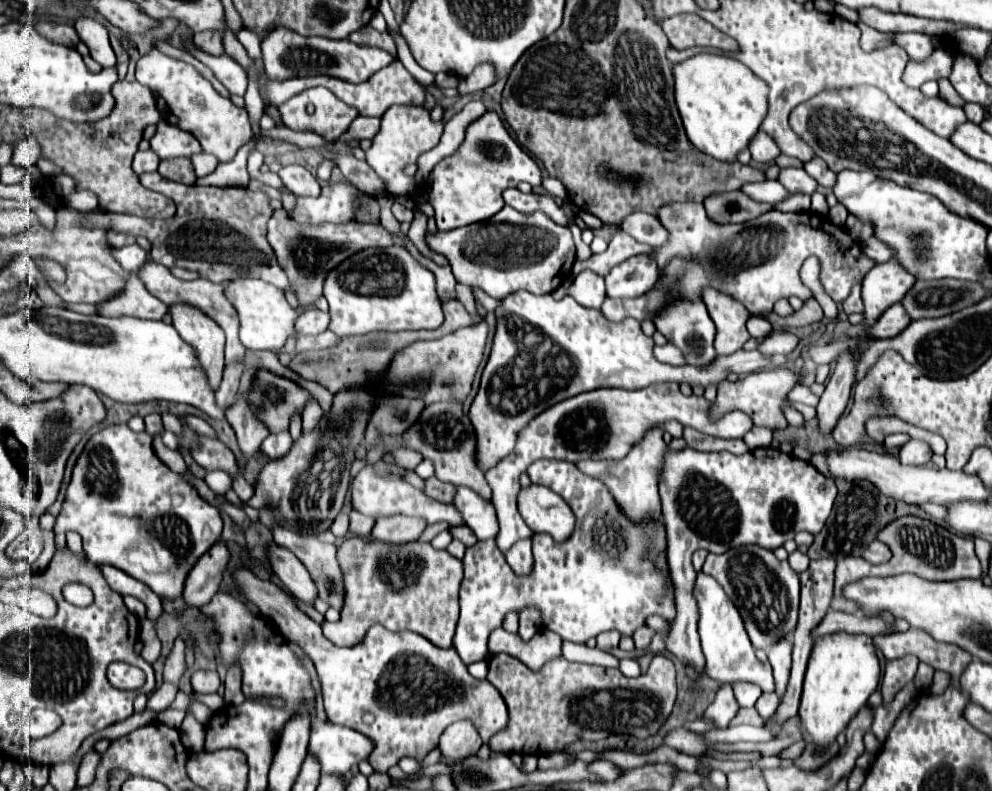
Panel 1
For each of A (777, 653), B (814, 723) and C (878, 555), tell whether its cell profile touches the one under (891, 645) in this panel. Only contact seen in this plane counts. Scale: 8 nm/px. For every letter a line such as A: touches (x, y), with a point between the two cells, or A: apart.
A: apart
B: touches (873, 643)
C: apart

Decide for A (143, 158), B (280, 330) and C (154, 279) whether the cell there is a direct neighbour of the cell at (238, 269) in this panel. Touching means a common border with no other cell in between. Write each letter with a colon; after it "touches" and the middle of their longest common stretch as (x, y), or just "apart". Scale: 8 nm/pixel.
A: touches (148, 171)
B: touches (261, 280)
C: touches (213, 281)

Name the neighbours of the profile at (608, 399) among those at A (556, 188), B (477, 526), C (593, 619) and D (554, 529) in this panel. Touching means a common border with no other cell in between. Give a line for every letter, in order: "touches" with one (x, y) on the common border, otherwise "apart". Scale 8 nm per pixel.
A: apart
B: touches (496, 519)
C: touches (550, 458)
D: touches (521, 515)

